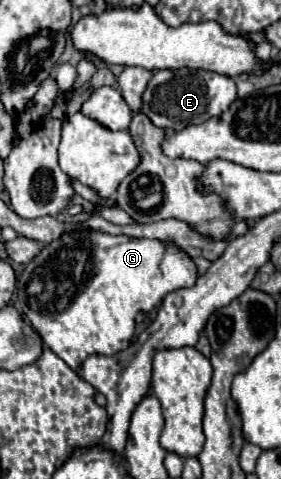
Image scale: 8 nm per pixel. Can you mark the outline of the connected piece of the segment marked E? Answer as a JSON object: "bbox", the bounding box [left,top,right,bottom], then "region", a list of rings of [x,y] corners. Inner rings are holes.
{"bbox":[143,70,237,132],"region":[[[157,70],[143,94],[143,110],[155,126],[173,128],[175,132],[203,124],[205,120],[219,116],[237,98],[237,86],[229,76],[207,70]]]}

